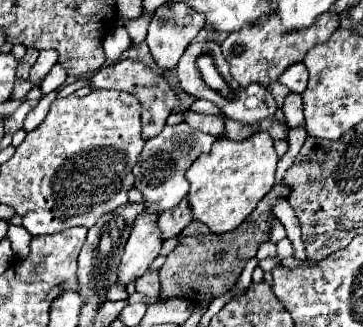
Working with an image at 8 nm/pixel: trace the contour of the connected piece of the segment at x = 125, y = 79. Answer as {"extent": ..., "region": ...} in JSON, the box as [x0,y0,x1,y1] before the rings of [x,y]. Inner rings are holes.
{"extent":[91,60,177,140],"region":[[[119,60],[115,64],[109,64],[109,66],[103,66],[97,74],[91,76],[91,84],[93,88],[113,88],[113,90],[127,90],[129,94],[135,94],[141,102],[141,108],[143,108],[143,136],[149,140],[153,136],[157,136],[163,126],[165,126],[165,120],[167,116],[171,114],[173,106],[177,101],[177,96],[167,80],[163,76],[159,76],[157,72],[153,72],[147,64],[139,62],[139,60]]]}

